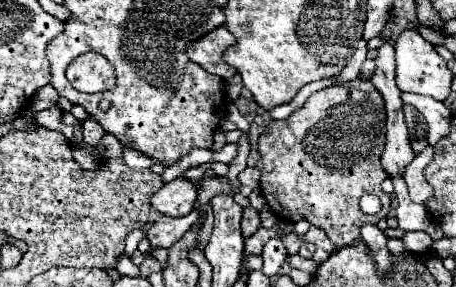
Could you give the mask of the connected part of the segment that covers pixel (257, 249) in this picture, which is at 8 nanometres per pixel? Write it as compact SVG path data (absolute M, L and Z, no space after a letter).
M279 222L273 226L273 228L259 228L253 236L249 236L249 238L245 238L245 258L247 256L261 256L261 252L263 252L263 246L265 246L265 242L269 240L269 238L273 238L273 236L277 236L279 234Z

